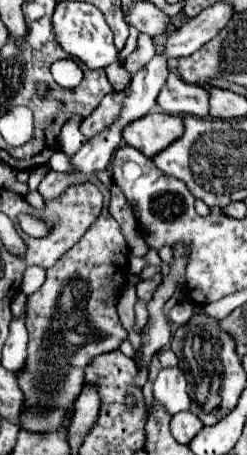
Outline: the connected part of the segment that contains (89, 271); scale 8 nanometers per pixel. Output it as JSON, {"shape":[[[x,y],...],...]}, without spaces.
{"shape":[[[49,172],[37,190],[43,200],[53,200],[67,192],[71,185],[87,181],[99,186],[105,196],[101,214],[87,228],[81,240],[47,270],[45,284],[27,300],[25,326],[29,332],[29,348],[27,362],[17,372],[17,384],[25,396],[19,428],[33,434],[57,432],[63,426],[83,388],[85,368],[91,358],[117,350],[127,338],[127,332],[117,316],[117,302],[127,276],[127,242],[119,230],[119,224],[107,212],[107,188],[96,176]]]}

